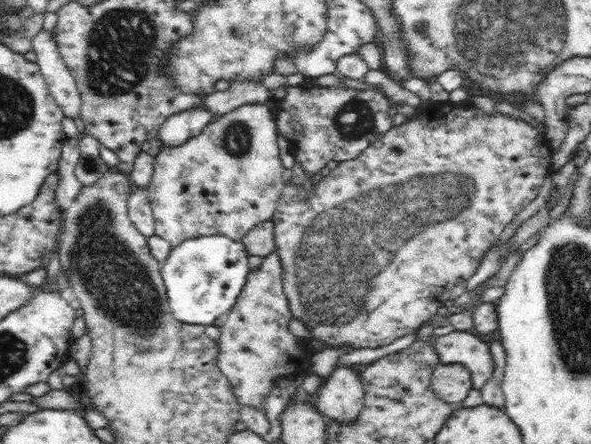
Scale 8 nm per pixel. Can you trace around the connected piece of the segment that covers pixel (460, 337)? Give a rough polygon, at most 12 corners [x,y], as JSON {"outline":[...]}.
{"outline":[[452,331],[430,345],[441,364],[463,364],[474,390],[490,380],[489,345],[475,333]]}

